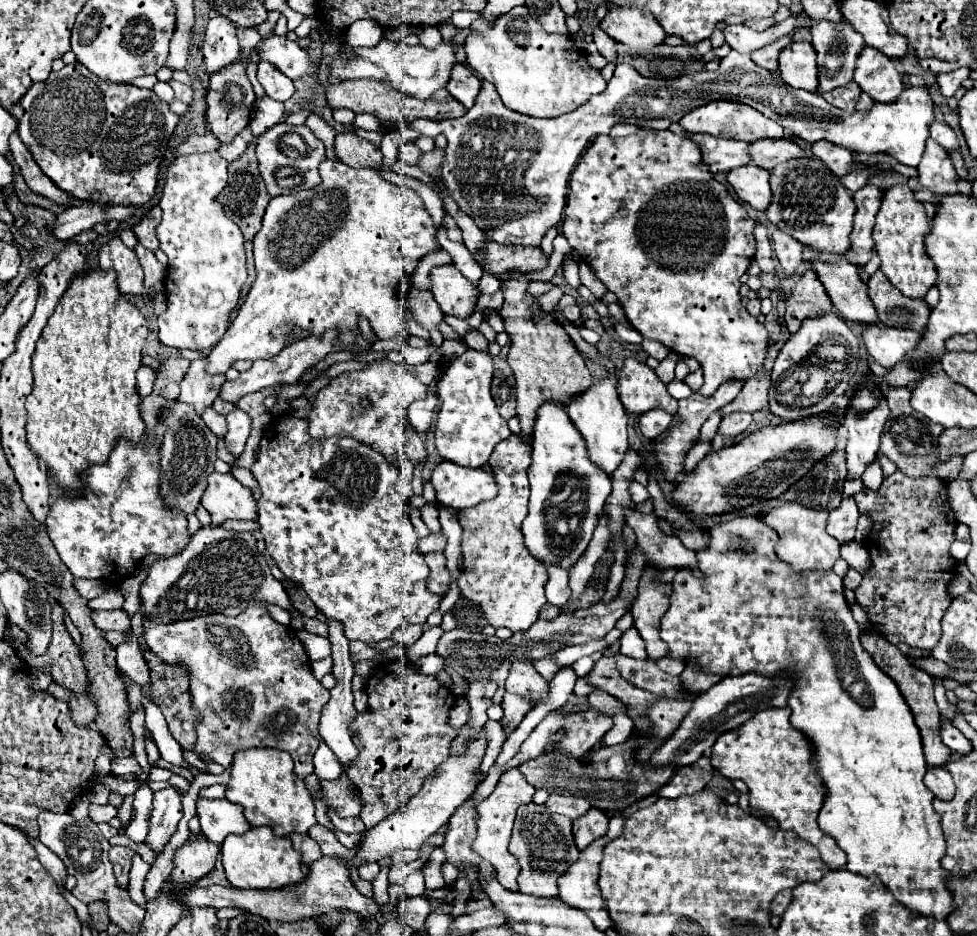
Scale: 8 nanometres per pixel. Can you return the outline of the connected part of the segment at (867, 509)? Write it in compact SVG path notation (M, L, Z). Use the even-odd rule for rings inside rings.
M895 471L891 477L885 477L879 491L863 487L855 495L857 507L863 515L873 519L869 537L865 539L865 549L869 553L871 567L863 573L863 581L855 591L859 605L867 611L873 625L881 625L881 631L891 643L907 643L917 649L933 649L941 637L941 617L951 603L951 593L947 591L949 581L955 577L957 559L949 555L949 547L955 541L957 519L949 505L947 481L937 477L919 477L909 479L905 473Z

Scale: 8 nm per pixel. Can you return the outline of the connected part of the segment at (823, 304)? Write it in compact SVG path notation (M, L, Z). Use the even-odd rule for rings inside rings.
M807 269L799 281L795 283L791 295L785 299L785 319L789 333L795 333L801 327L801 321L805 317L817 315L819 311L831 311L831 299L827 291L823 289L823 283L819 281L817 273L813 269Z

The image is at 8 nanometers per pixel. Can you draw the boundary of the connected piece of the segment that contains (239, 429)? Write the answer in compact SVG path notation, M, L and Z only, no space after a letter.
M235 409L233 413L227 415L227 429L229 429L225 435L227 451L233 457L239 457L243 453L245 441L247 441L249 431L251 431L251 419L241 409Z

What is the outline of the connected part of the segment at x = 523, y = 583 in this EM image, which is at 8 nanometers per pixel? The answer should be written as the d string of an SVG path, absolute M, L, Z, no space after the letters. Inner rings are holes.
M521 433L503 439L489 457L499 487L497 497L459 511L459 523L463 527L461 595L483 607L489 625L507 627L513 633L529 629L537 621L539 609L547 603L547 571L539 561L535 561L535 557L531 557L527 545L523 545L521 531L521 521L527 515L527 467L531 465L531 453L533 445L531 441L525 441Z

